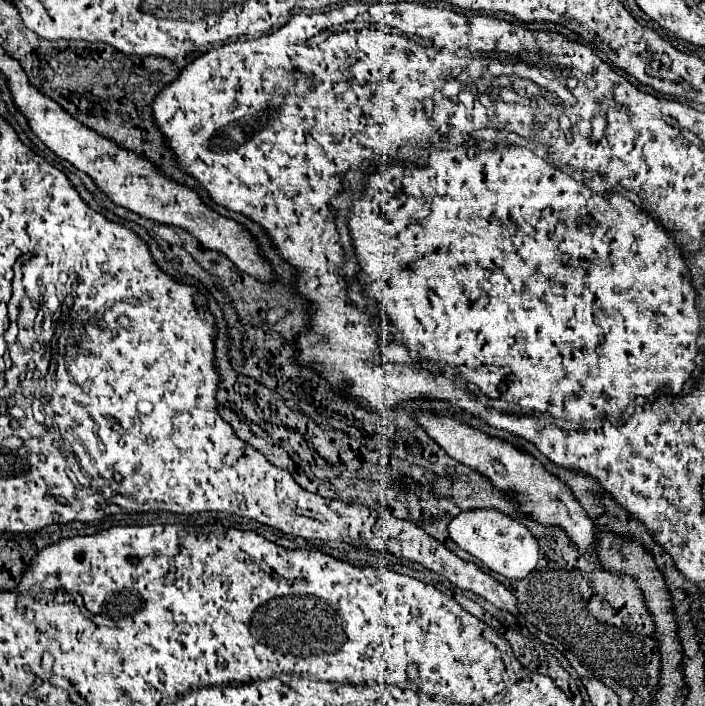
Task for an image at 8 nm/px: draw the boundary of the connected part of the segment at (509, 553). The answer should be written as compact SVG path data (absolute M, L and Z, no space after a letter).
M485 508L461 512L451 520L449 536L459 548L481 560L493 572L499 572L507 578L525 578L537 566L539 560L537 538L533 538L527 526L523 526L521 522L517 522L501 510Z

